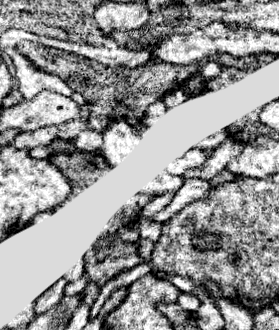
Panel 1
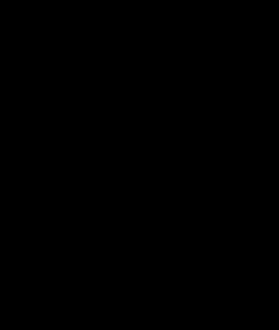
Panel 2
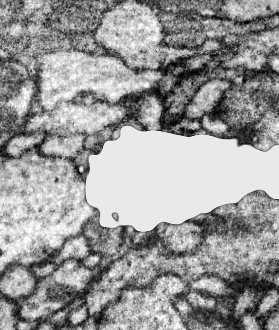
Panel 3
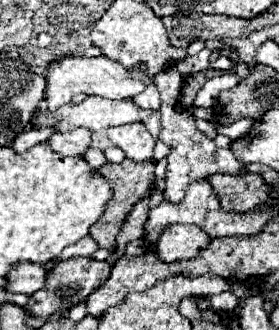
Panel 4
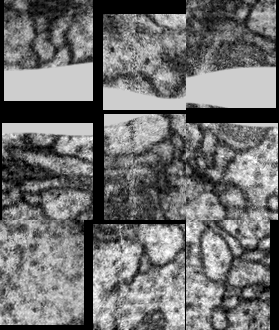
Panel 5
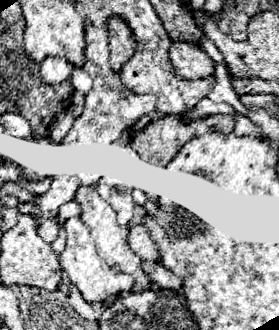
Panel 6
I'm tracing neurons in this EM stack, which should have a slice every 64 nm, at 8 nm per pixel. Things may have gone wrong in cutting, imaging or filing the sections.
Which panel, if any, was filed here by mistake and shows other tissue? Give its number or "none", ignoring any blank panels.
5

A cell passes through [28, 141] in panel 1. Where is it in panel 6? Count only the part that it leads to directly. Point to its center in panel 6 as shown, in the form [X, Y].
[140, 238]

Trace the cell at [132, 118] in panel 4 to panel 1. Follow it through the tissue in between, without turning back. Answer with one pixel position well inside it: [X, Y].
[47, 109]

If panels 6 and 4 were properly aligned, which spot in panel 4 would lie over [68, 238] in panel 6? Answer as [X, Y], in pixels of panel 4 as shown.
[126, 78]

